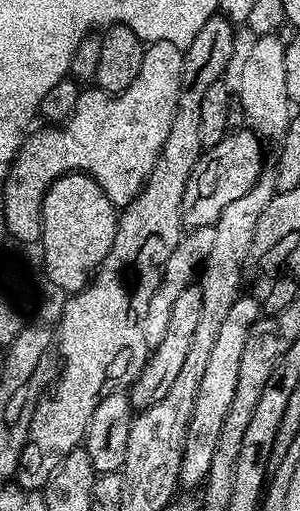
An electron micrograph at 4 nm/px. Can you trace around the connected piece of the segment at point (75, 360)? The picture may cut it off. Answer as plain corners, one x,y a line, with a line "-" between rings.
215,16
208,20
208,24
204,24
204,28
200,28
200,32
196,32
196,40
192,40
192,44
185,47
184,57
182,59
182,83
180,84
180,96
176,104
176,116
172,116
172,128
168,128
168,140
164,140
164,148
160,152
160,156
156,160
156,164
152,168
152,172
148,176
148,180
142,185
142,190
134,197
127,206
118,214
118,227
116,228
116,236
112,248
108,252
108,256
104,256
104,260
99,264
97,270
94,271
93,278
83,290
77,291
73,296
67,297
63,306
63,312
58,316
56,325
56,350
60,355
60,373
57,375
56,381
52,386
52,394
54,390
54,398
44,396
36,404
36,412
32,416
32,424
30,425
30,438
26,442
26,446
22,449
22,461
18,463
18,472
16,475
16,485
22,490
41,491
48,484
51,474
60,468
60,464
64,460
64,456
68,456
68,452
79,449
83,445
86,433
88,432
88,424
92,420
92,412
96,412
96,404
100,404
100,400
109,394
111,390
129,387
140,376
140,372
144,368
146,359
150,357
152,347
144,340
144,316
148,316
148,304
152,300
152,296
158,291
158,287
163,285
164,271
168,260
172,256
172,252
176,252
178,242
184,236
184,227
182,224
182,201
184,200
184,188
188,184
188,176
192,176
192,168
198,162
198,157
203,152
202,141
200,140
200,104
204,101
204,95
208,93
208,88
212,88
212,84
216,84
223,77
222,73
226,70
226,65
234,58
234,30
235,23
231,22
225,16

